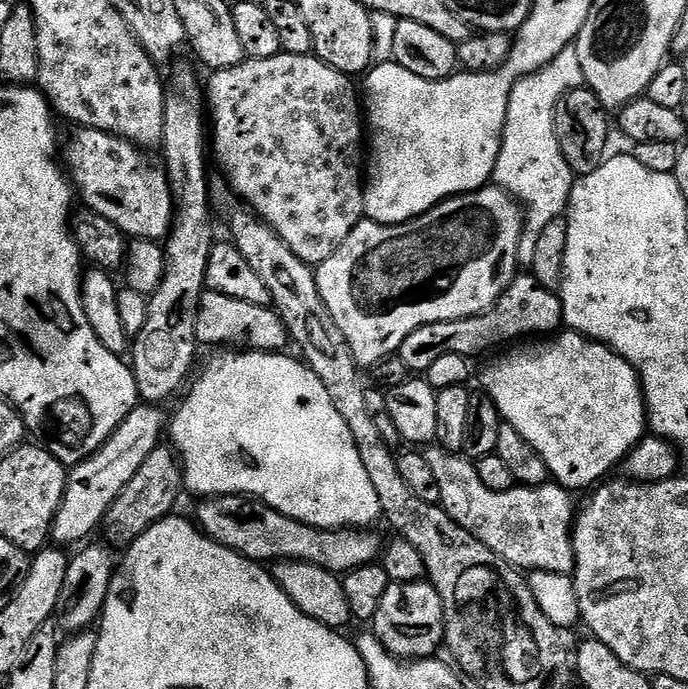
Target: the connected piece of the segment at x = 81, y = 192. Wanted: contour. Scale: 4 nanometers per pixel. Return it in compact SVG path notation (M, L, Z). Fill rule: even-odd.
M77 127L75 131L68 145L63 145L62 160L73 189L79 199L84 199L83 207L93 208L102 218L110 218L132 240L163 241L172 229L174 215L167 172L159 163L152 164L145 149L121 136L97 128Z

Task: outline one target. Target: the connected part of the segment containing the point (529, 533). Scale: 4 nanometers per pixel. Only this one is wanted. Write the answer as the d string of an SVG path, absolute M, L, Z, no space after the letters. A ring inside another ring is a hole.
M439 446L423 449L426 463L436 475L441 508L458 526L470 530L494 554L517 570L571 573L576 566L572 529L574 527L573 493L549 482L537 488L517 486L505 492L486 490L473 461L460 454L449 454Z

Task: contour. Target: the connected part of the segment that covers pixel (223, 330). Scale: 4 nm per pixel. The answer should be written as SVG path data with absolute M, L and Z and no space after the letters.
M205 291L200 299L200 313L196 319L196 343L204 344L232 344L237 340L249 349L257 352L274 352L277 354L289 347L288 330L279 312L269 306L254 306L254 302L238 302L238 298L226 298L226 294Z

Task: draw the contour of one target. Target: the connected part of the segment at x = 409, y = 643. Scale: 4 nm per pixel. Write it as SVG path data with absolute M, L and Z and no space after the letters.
M427 579L389 583L382 606L370 622L370 630L391 656L426 660L437 655L444 644L444 607L438 590Z

